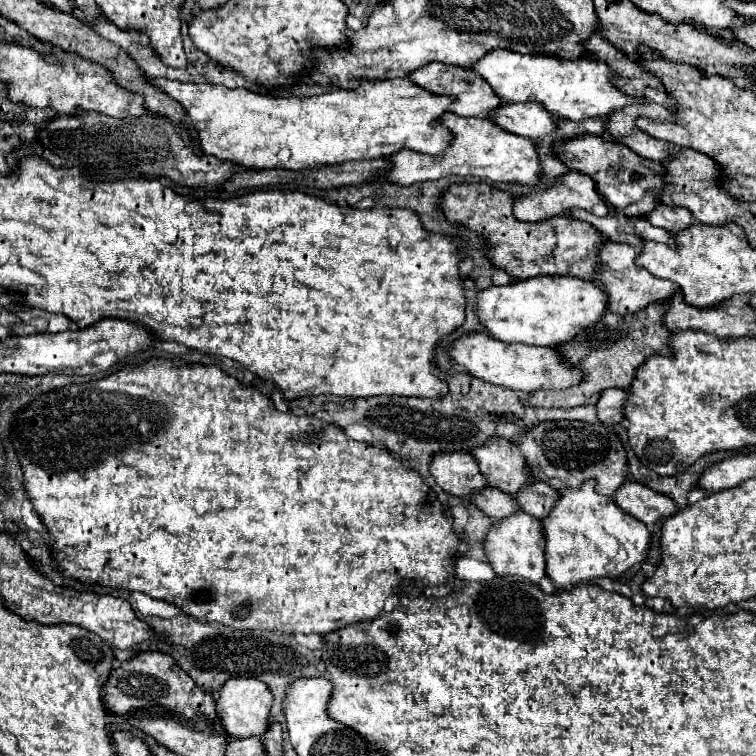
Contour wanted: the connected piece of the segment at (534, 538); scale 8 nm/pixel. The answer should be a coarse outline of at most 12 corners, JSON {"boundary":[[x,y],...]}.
{"boundary":[[518,512],[496,522],[484,548],[498,576],[546,576],[546,534]]}

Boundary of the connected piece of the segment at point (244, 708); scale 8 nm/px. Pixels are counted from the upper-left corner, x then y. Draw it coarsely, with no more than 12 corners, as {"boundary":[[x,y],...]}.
{"boundary":[[232,678],[214,694],[226,732],[264,736],[272,692],[256,678]]}

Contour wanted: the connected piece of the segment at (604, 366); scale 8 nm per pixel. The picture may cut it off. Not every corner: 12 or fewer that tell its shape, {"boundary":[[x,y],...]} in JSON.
{"boundary":[[668,302],[600,324],[560,348],[586,380],[534,392],[544,408],[596,404],[628,390],[652,354],[672,356]]}

